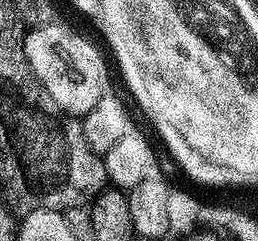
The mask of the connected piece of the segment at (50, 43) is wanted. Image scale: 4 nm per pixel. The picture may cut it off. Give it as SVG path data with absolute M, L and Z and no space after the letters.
M51 22L32 26L24 34L23 52L45 94L57 101L66 115L82 117L97 105L97 101L101 101L108 90L107 63L102 53L69 24Z

